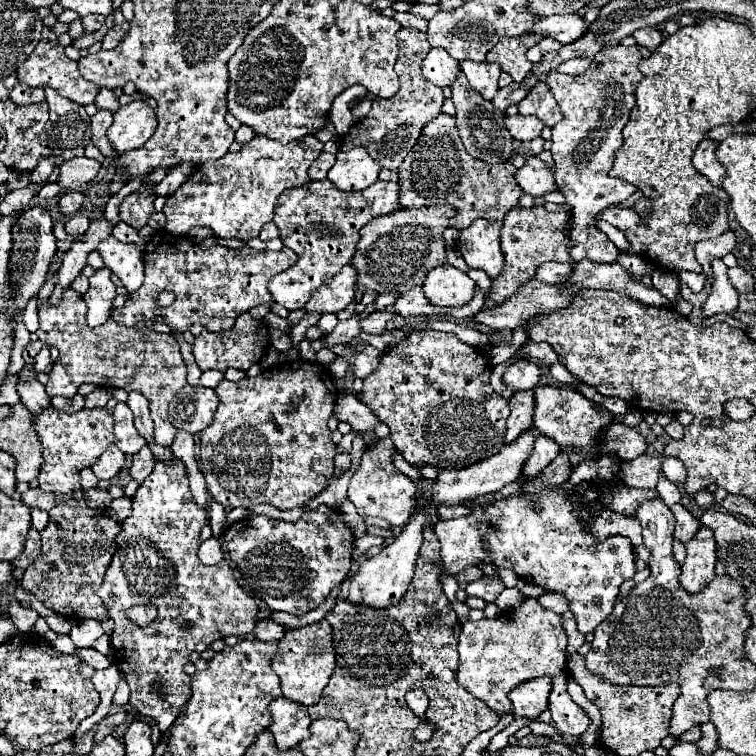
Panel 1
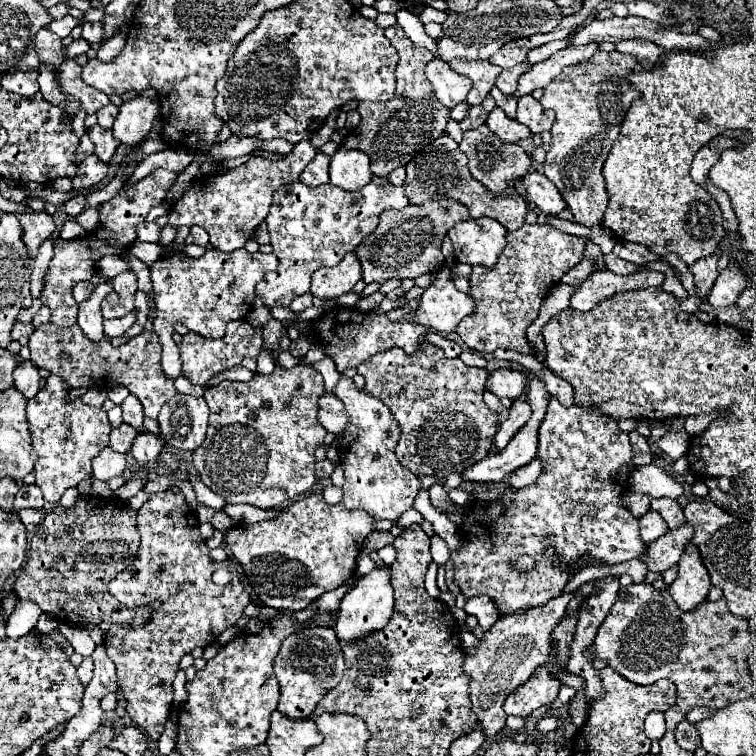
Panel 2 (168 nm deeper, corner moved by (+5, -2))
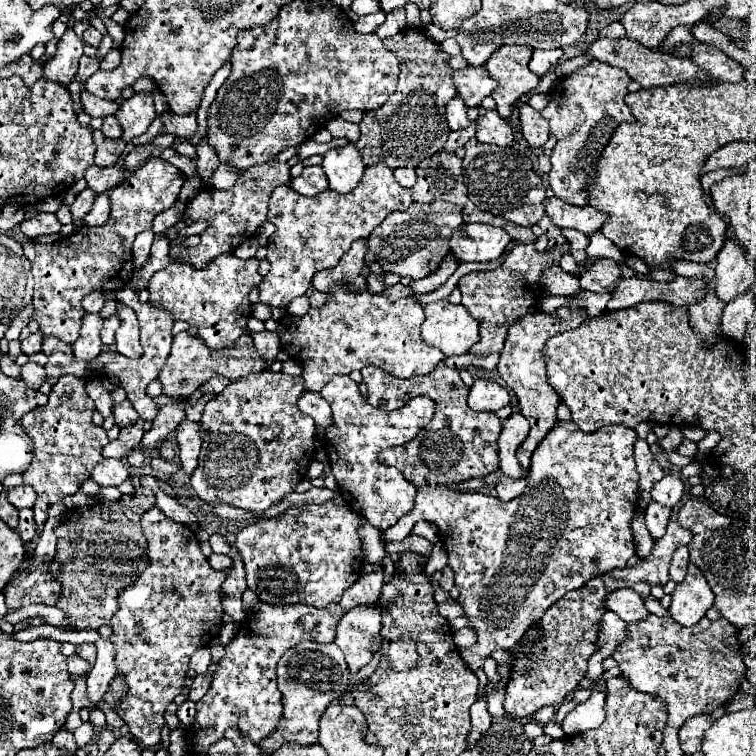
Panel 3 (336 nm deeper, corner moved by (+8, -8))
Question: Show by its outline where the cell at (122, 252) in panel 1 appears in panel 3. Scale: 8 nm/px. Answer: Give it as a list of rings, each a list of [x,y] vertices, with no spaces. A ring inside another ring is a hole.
[[[116,301],[116,315],[120,319],[120,327],[116,331],[116,347],[118,353],[126,357],[140,357],[142,355],[142,345],[138,341],[138,319],[134,309],[124,305],[122,301]]]

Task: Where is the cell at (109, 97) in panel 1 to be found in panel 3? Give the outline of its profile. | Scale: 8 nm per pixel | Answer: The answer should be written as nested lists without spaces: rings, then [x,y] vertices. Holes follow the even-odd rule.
[[[108,115],[108,117],[104,119],[104,123],[102,123],[102,133],[104,133],[106,137],[110,137],[110,139],[118,139],[118,137],[122,135],[120,125],[118,125],[118,119],[116,119],[114,115]]]

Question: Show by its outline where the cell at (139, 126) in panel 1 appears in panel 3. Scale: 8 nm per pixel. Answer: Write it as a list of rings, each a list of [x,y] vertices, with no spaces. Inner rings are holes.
[[[134,93],[130,99],[126,99],[122,103],[116,117],[122,127],[122,139],[126,143],[130,143],[134,137],[140,137],[142,133],[146,133],[150,123],[156,119],[152,95],[150,93]]]

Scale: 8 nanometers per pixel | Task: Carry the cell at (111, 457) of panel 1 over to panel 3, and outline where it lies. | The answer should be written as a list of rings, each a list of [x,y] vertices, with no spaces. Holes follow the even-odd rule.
[[[104,459],[94,467],[92,479],[102,487],[108,487],[108,485],[116,487],[124,479],[128,479],[128,467],[120,459]]]

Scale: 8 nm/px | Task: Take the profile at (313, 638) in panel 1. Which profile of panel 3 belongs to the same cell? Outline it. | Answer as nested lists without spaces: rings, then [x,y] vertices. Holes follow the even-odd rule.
[[[300,641],[296,647],[288,649],[278,665],[278,689],[282,693],[282,719],[276,725],[276,731],[260,743],[264,755],[276,751],[282,741],[296,741],[302,745],[318,741],[318,721],[326,707],[338,699],[346,687],[350,671],[346,667],[344,655],[336,643],[314,643],[314,641]]]

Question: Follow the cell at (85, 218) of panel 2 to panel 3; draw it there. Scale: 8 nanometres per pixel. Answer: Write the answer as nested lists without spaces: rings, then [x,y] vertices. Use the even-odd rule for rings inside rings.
[[[102,193],[102,195],[96,195],[96,201],[92,205],[92,211],[84,217],[84,223],[88,227],[98,227],[98,225],[104,225],[108,221],[108,215],[110,215],[108,195]]]

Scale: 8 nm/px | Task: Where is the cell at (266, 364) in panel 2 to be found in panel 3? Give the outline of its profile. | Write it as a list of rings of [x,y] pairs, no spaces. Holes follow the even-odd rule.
[[[262,331],[262,333],[252,333],[252,339],[254,339],[256,351],[262,355],[262,359],[266,361],[266,369],[268,369],[276,361],[276,355],[282,351],[280,337],[276,333]]]

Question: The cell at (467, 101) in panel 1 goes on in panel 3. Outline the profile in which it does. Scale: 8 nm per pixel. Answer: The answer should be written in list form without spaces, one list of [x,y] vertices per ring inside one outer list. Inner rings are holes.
[[[470,139],[464,149],[464,185],[468,189],[470,201],[478,209],[502,215],[504,219],[520,223],[524,227],[532,227],[544,217],[542,201],[546,197],[546,191],[542,179],[532,171],[532,161],[528,157],[520,157],[516,147],[488,145],[476,139]]]

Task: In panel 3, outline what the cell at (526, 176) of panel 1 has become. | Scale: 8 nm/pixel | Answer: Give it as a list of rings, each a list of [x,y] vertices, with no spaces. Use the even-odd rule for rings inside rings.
[[[546,197],[544,211],[552,219],[554,225],[578,229],[584,235],[600,231],[600,227],[604,225],[604,219],[606,219],[606,215],[600,215],[600,211],[596,211],[590,205],[576,207],[576,205],[570,205],[558,197]]]

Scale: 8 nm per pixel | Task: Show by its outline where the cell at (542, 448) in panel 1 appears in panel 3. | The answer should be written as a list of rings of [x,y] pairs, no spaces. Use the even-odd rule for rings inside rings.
[[[500,477],[500,483],[496,485],[496,491],[498,491],[498,497],[502,501],[512,501],[514,497],[522,495],[526,487],[528,487],[528,477],[522,477],[522,479]]]

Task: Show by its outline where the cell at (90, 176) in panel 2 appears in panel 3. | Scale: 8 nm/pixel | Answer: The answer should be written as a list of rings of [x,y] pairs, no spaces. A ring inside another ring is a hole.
[[[90,165],[86,171],[84,171],[84,179],[88,183],[88,187],[96,193],[104,193],[112,187],[116,187],[122,179],[124,179],[124,171],[120,167],[96,167],[96,165]]]

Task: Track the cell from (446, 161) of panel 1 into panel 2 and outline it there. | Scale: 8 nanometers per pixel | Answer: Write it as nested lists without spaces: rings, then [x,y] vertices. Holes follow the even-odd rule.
[[[445,133],[439,139],[435,139],[429,147],[425,147],[421,153],[417,153],[411,163],[407,163],[407,181],[405,181],[405,195],[409,197],[409,203],[423,203],[433,199],[457,199],[463,205],[469,207],[471,217],[491,217],[497,219],[503,227],[509,231],[519,229],[525,223],[527,215],[527,203],[525,199],[511,187],[501,197],[493,197],[479,181],[475,181],[467,169],[467,157],[457,147],[457,143]]]

